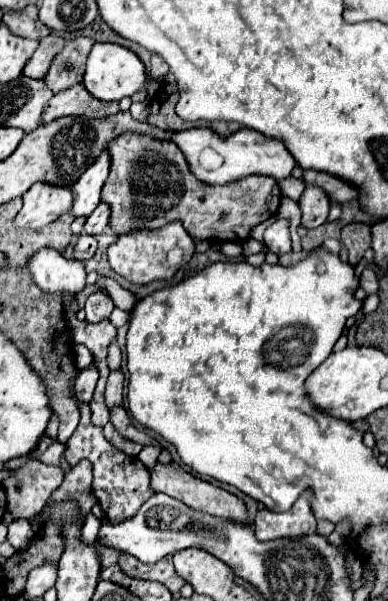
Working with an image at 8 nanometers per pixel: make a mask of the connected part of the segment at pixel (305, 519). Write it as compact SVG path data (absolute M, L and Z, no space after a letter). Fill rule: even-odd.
M304 491L290 511L272 513L270 509L258 509L254 519L254 533L258 541L270 541L280 537L310 535L316 531L316 517L310 509L312 493Z

